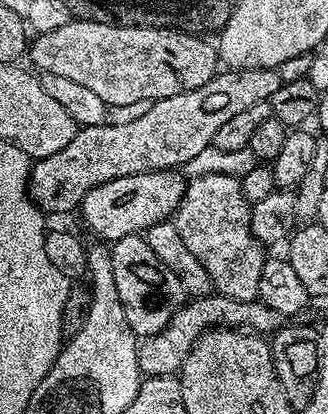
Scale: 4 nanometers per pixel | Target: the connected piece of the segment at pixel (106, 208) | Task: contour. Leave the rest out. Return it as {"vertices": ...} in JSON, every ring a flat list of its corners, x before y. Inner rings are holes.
{"vertices":[[172,170,120,176,120,180,92,188,92,192,84,196,80,215,86,221,87,228,98,237,95,239,113,244,129,234,142,234,152,224,167,221,181,204,182,197,186,194,186,184,187,179]]}

